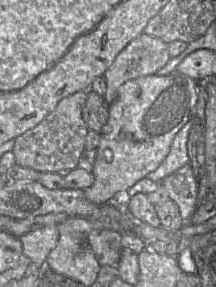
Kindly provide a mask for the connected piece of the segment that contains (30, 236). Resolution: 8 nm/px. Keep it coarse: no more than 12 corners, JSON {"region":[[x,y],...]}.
{"region":[[57,226],[22,235],[24,259],[40,268],[58,242]]}

